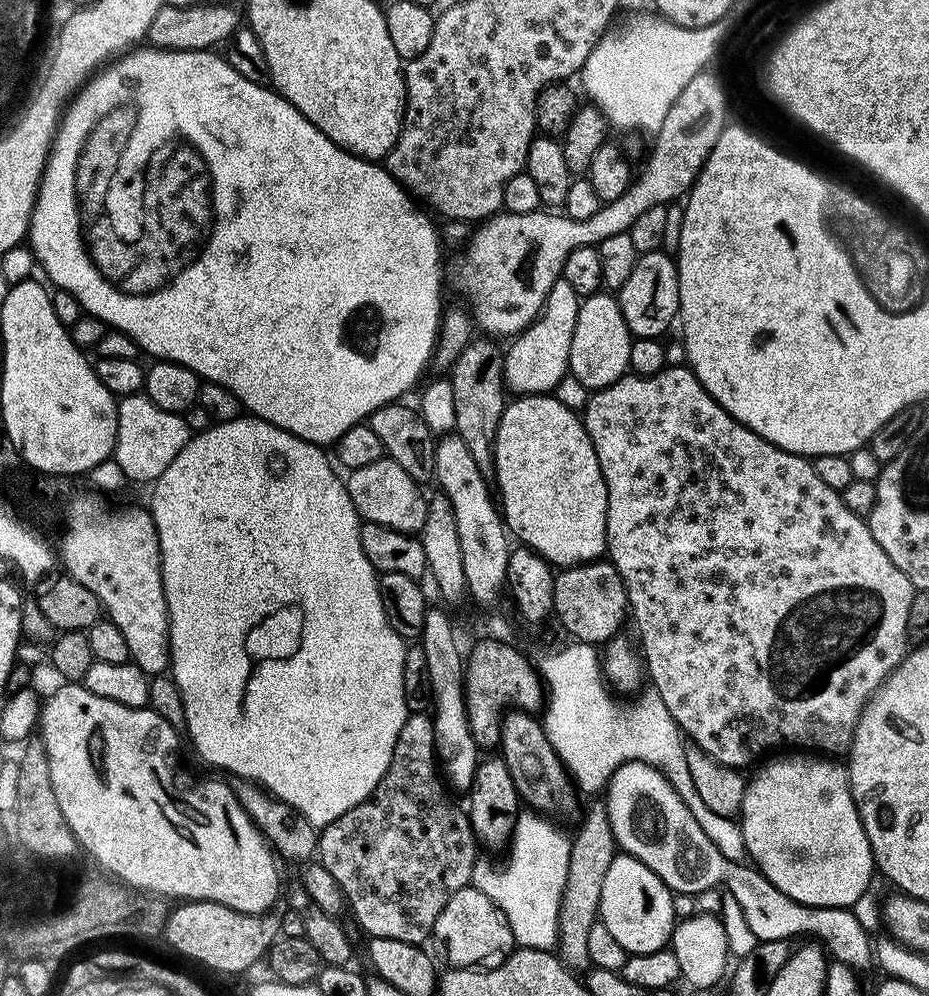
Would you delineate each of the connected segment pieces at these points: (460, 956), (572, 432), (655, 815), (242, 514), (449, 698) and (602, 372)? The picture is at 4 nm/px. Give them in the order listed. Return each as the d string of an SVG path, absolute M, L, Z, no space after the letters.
M471 886L458 890L458 894L454 894L450 902L446 902L442 914L438 914L438 922L434 922L432 927L431 944L431 951L441 965L448 968L481 970L495 968L514 948L510 922L506 922L506 914L502 914L500 907L490 898L486 898L482 890Z
M526 394L516 398L516 401L513 403L512 401L507 403L503 412L502 421L499 423L498 434L495 438L495 454L493 460L495 462L496 472L494 482L498 484L496 490L501 513L509 533L515 539L517 537L519 543L522 543L525 547L534 549L534 551L539 553L550 564L560 568L595 561L607 551L608 531L606 530L606 518L608 517L608 491L606 490L605 479L602 478L601 467L598 466L598 458L594 452L593 443L590 442L590 438L584 430L583 421L579 419L577 413L572 408L562 404L552 394Z
M641 760L626 762L622 766L618 766L612 777L608 779L607 792L606 807L617 849L621 853L633 856L654 874L658 874L660 881L674 894L680 893L696 898L718 885L725 886L724 890L727 895L732 896L738 906L742 907L743 917L749 923L750 932L754 934L756 941L795 941L796 936L810 934L812 936L809 937L819 941L825 953L835 963L850 966L858 974L863 973L863 968L873 967L874 940L868 937L867 930L853 915L854 912L851 909L810 907L807 904L799 903L778 890L768 878L761 874L758 868L743 861L726 858L714 845L714 842L710 841L710 838L703 833L702 826L698 826L698 822L694 822L694 814L690 814L690 810L686 810L686 802L682 802L682 798L678 798L674 786L664 777L660 769Z
M241 414L230 422L216 422L208 427L212 428L206 429L205 432L198 433L197 431L186 442L184 449L166 467L166 470L162 471L161 476L154 481L154 487L152 489L156 489L152 492L152 504L150 503L152 520L156 523L158 538L160 539L160 561L162 562L164 593L166 594L166 602L169 606L168 642L170 645L170 675L176 681L178 690L182 694L186 733L188 732L189 738L192 739L192 744L196 747L197 754L206 763L213 764L216 768L225 768L233 777L243 777L246 781L255 782L264 791L280 799L282 803L288 803L289 806L300 811L312 825L323 826L334 822L342 814L346 814L346 810L350 810L354 806L361 804L364 800L367 800L390 766L390 758L394 754L394 742L398 742L398 730L402 730L402 722L406 722L406 718L410 715L406 706L406 698L404 697L404 687L402 686L406 641L391 628L391 624L388 621L386 610L383 608L382 598L380 597L378 573L372 567L370 558L366 558L366 554L362 550L362 542L360 541L360 525L362 521L356 515L354 502L350 502L347 483L341 477L340 480L336 477L337 469L334 467L333 461L331 459L328 461L324 457L325 449L319 444L311 444L308 440L298 438L294 434L290 434L286 430L274 426L270 422L257 420L251 414Z
M434 607L427 609L420 647L426 657L427 674L430 675L436 754L449 787L466 792L473 784L476 765L480 761L480 749L470 734L468 715L465 710L464 667L466 664L453 644L453 619L448 618L446 614L448 612L445 609L442 610Z
M599 292L585 297L580 303L578 322L571 338L569 373L590 392L612 385L629 371L633 339L620 303L611 293Z

